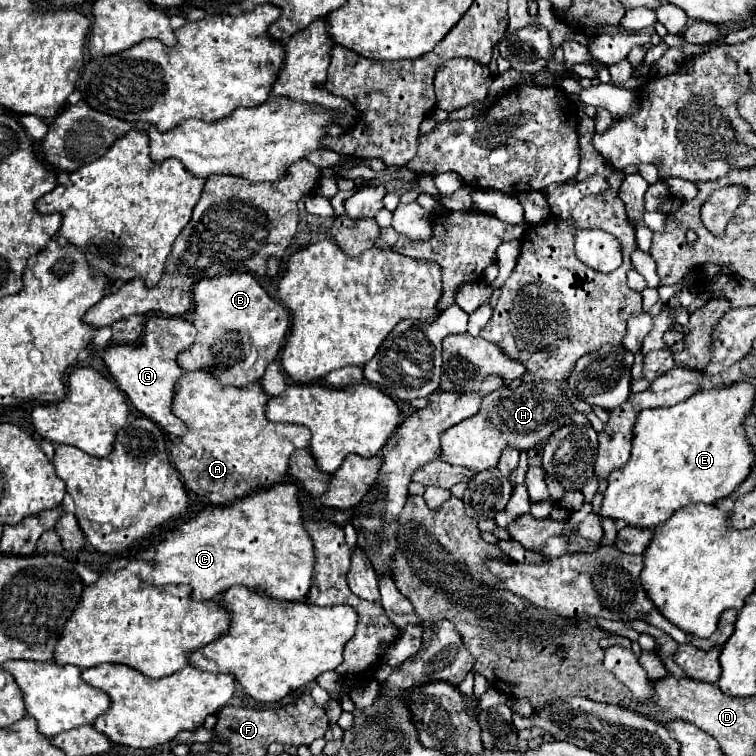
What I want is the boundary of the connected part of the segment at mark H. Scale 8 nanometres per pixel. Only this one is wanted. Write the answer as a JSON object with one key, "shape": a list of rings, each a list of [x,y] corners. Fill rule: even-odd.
{"shape":[[[532,380],[528,384],[520,384],[514,390],[506,384],[500,390],[488,394],[488,398],[484,398],[484,406],[476,416],[440,434],[438,458],[452,466],[464,466],[474,472],[496,468],[500,450],[504,450],[504,446],[512,446],[516,450],[534,448],[536,444],[540,444],[540,440],[546,440],[560,426],[568,424],[570,412],[572,412],[570,400],[566,398],[566,394],[558,384]]]}

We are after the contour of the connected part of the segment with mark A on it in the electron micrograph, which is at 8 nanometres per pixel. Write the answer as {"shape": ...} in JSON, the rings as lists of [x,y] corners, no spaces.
{"shape":[[[204,370],[184,372],[180,376],[172,414],[188,426],[188,432],[174,440],[170,456],[186,488],[222,506],[282,480],[292,450],[308,448],[310,430],[268,422],[264,418],[266,402],[268,396],[258,382],[246,388],[232,388],[220,386],[220,382],[216,382],[212,374],[204,374]]]}

